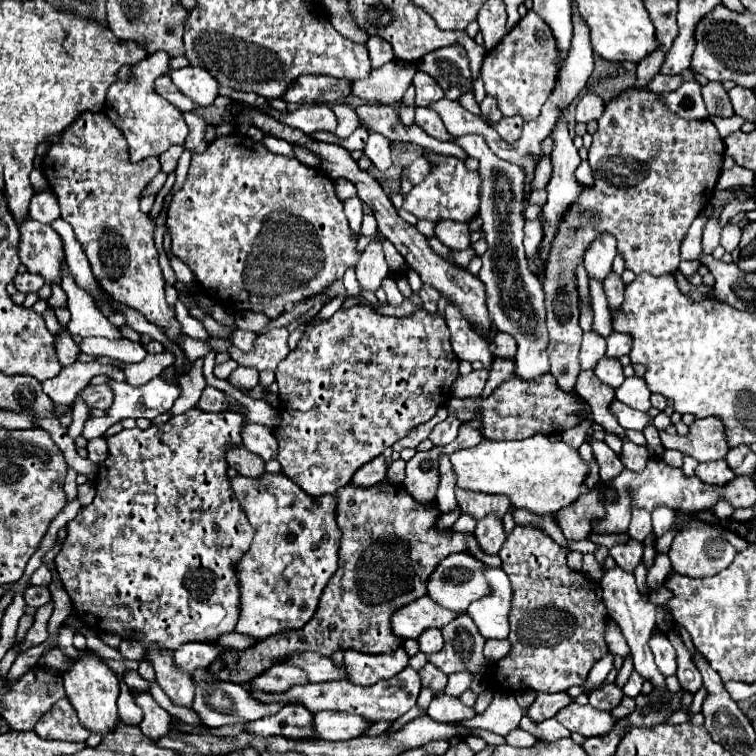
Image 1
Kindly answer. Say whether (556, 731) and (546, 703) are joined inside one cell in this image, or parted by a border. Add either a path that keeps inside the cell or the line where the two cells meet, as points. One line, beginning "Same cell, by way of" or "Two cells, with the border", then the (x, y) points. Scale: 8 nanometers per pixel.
Two cells, with the border (525, 716), (531, 718), (531, 720), (536, 723), (541, 723), (545, 720), (548, 720), (549, 718), (555, 717)

